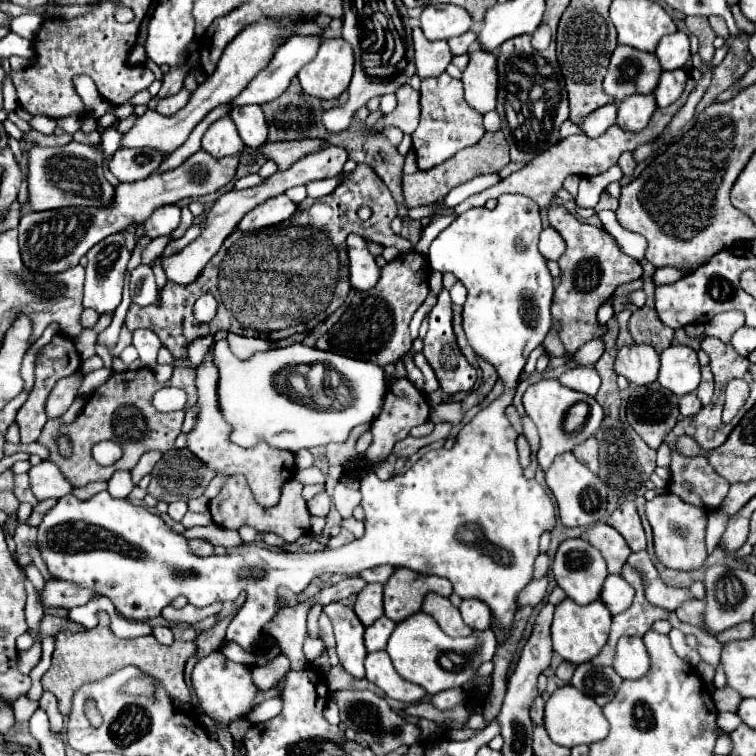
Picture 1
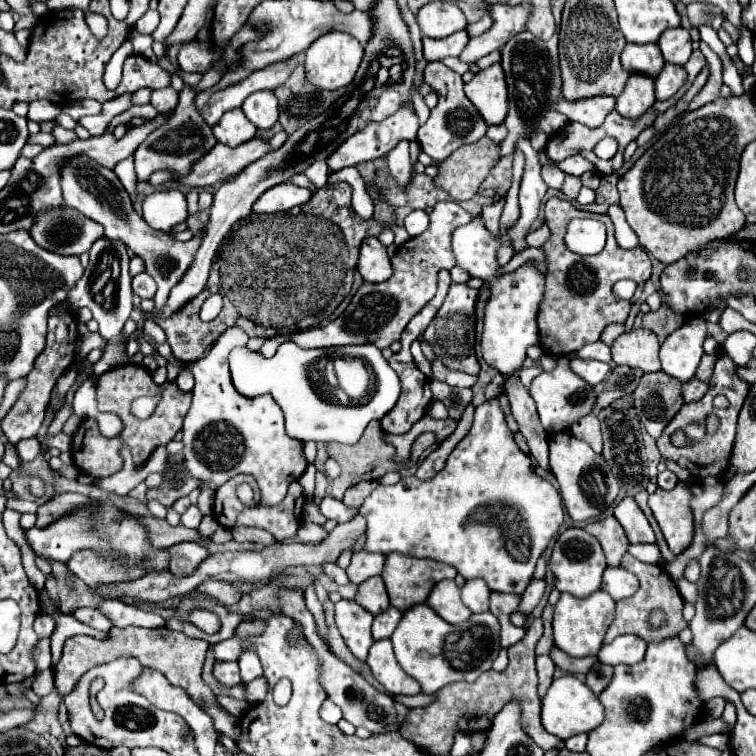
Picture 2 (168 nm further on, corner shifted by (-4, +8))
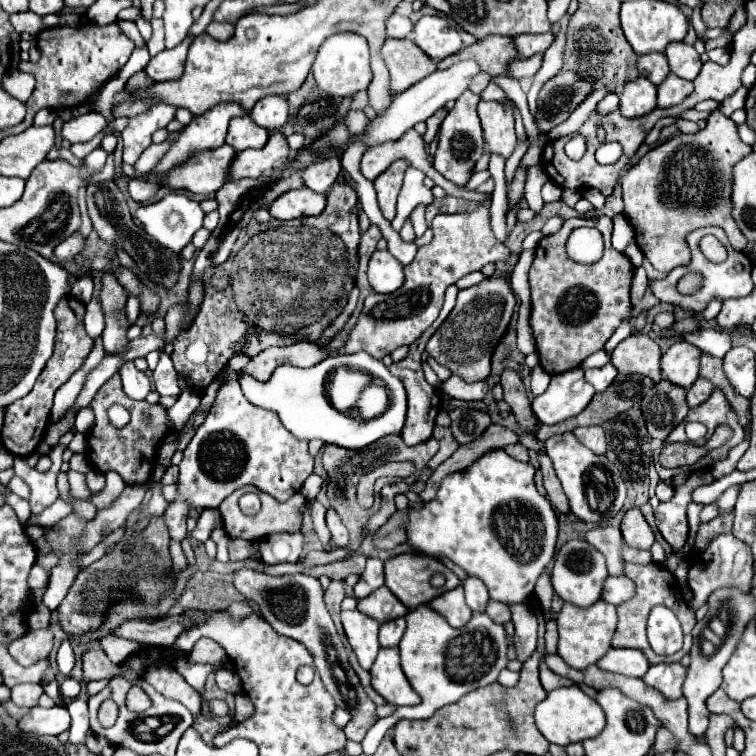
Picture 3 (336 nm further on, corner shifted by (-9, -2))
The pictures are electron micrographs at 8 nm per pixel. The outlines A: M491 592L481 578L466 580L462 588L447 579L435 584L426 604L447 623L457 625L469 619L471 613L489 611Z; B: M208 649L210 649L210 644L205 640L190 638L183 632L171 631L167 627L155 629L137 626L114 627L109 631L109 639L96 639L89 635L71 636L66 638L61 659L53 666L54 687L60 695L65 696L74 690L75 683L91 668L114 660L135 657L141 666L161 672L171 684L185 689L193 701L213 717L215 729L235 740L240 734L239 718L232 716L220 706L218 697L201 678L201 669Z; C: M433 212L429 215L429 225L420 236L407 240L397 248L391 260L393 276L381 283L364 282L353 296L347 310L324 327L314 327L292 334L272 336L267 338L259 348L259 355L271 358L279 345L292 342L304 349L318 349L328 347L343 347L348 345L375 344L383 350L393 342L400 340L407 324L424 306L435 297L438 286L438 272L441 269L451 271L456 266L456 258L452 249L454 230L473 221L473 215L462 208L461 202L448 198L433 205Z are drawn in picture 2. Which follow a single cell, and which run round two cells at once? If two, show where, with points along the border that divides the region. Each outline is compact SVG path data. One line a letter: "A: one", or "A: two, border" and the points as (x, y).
A: two, border (460, 588), (462, 603), (472, 612)
B: one
C: one

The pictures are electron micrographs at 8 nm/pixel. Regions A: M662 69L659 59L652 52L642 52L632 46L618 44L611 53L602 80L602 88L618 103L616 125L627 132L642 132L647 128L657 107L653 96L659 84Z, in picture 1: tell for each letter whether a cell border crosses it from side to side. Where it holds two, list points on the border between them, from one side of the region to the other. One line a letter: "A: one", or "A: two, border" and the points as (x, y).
A: two, border (652, 95), (650, 93), (628, 95), (618, 103)

